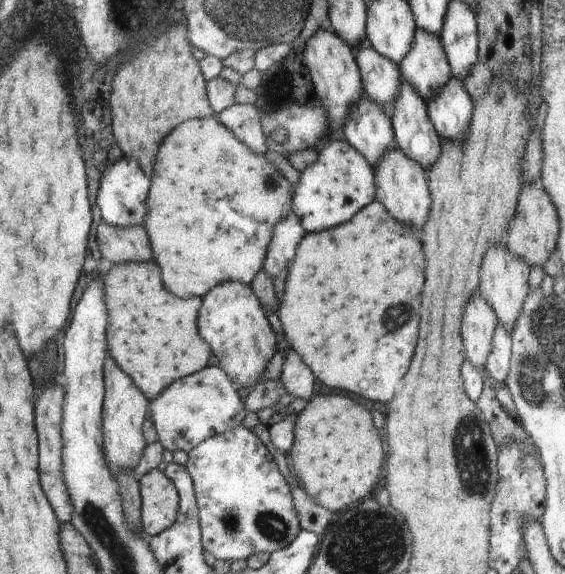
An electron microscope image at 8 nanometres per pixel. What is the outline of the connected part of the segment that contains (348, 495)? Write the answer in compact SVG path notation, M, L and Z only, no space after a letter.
M346 395L312 396L295 423L296 441L289 454L293 475L308 495L335 516L354 501L364 499L376 485L384 451L372 415Z

